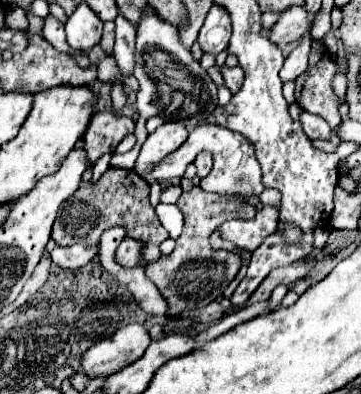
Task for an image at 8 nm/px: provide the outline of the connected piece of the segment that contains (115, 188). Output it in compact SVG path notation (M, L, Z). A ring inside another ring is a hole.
M110 167L98 183L82 181L78 191L70 199L66 199L66 203L62 203L54 221L52 239L58 245L98 245L102 231L120 225L130 237L159 246L169 238L169 234L158 221L156 211L148 201L148 193L150 187L146 187L136 171Z

